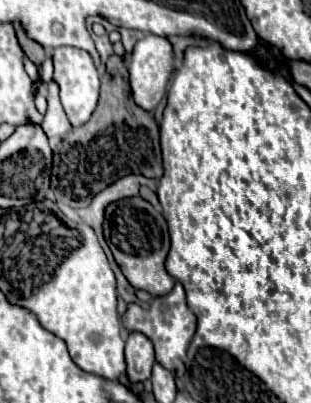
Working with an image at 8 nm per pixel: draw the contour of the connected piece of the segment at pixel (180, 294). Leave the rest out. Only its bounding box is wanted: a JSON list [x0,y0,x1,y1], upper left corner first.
[121,281,195,375]

